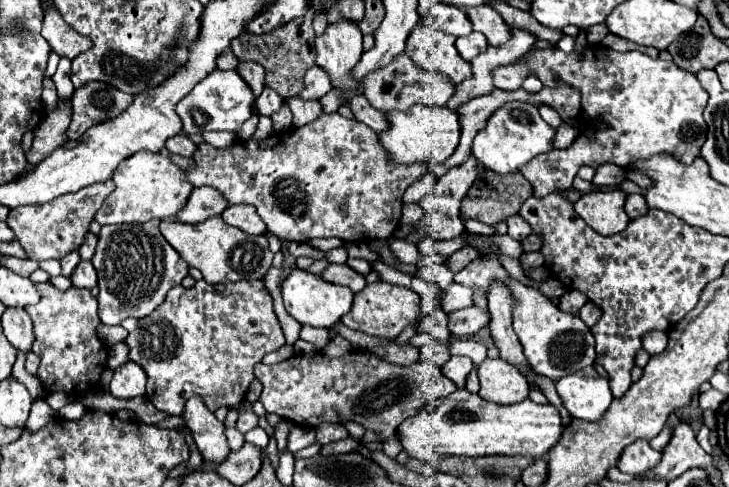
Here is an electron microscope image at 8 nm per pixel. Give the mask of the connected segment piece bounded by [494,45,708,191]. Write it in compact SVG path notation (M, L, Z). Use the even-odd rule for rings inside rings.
M590 45L584 53L564 53L558 47L546 47L496 69L494 85L514 91L522 87L524 77L530 73L536 73L544 85L554 85L558 79L578 87L582 91L582 121L596 127L594 139L588 141L578 135L568 149L542 153L528 161L524 169L518 169L530 183L536 181L536 187L550 187L548 181L552 181L552 191L570 189L580 165L598 167L602 163L614 163L628 167L634 159L646 159L660 151L672 153L690 165L700 155L700 147L706 141L702 111L708 103L708 93L694 73L682 71L672 61L650 59L640 51L618 53L602 45Z

